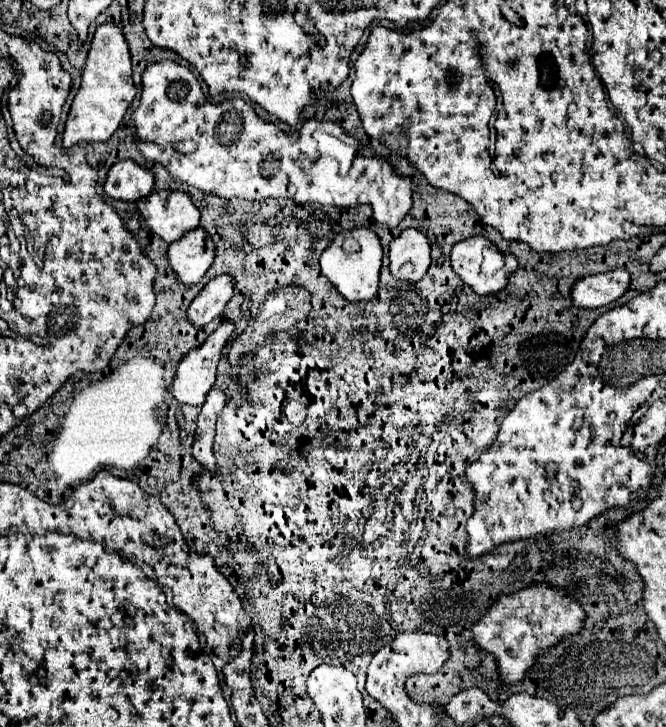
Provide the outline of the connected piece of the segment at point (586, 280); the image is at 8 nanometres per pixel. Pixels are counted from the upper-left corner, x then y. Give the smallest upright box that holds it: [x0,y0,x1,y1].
[572,270,630,308]

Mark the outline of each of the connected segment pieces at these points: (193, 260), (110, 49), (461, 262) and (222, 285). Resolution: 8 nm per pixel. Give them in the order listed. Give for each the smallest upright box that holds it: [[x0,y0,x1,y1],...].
[[166,228,214,286],[64,24,136,148],[452,236,518,296],[188,276,232,328]]

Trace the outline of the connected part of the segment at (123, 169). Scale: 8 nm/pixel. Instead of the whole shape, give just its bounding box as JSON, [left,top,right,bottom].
[104,160,154,202]

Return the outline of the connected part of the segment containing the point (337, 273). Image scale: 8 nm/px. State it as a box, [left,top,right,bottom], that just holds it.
[320,228,382,302]

